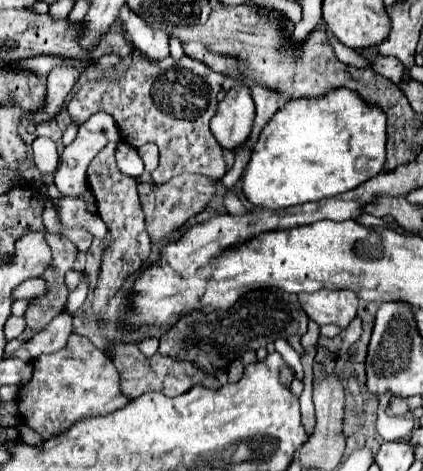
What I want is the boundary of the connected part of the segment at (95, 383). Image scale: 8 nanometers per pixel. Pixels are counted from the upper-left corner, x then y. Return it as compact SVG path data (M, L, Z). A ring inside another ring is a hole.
M71 334L63 350L33 362L33 378L25 384L25 394L19 394L17 404L25 424L47 440L65 434L85 416L107 414L123 408L127 402L129 398L119 388L119 372L113 362L87 336Z

